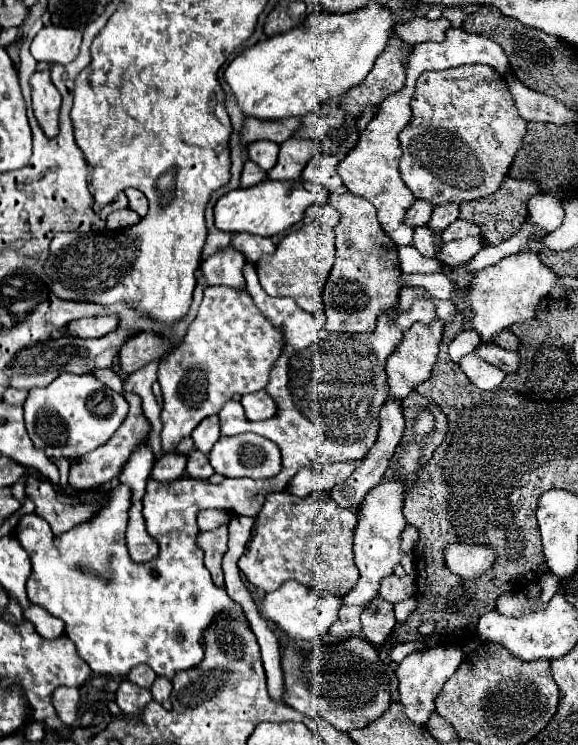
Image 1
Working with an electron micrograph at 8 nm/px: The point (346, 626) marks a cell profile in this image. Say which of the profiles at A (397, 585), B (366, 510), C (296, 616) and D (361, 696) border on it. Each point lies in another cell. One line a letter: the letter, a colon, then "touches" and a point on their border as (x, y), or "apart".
A: apart
B: touches (353, 605)
C: touches (335, 620)
D: touches (347, 638)

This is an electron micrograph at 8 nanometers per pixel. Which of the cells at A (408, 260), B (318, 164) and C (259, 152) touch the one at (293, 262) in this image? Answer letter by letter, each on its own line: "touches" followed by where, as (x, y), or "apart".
A: apart
B: apart
C: apart

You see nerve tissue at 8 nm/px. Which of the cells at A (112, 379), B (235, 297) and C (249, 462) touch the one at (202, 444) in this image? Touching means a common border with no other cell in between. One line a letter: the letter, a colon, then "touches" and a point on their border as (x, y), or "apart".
A: apart
B: touches (200, 422)
C: touches (213, 446)

